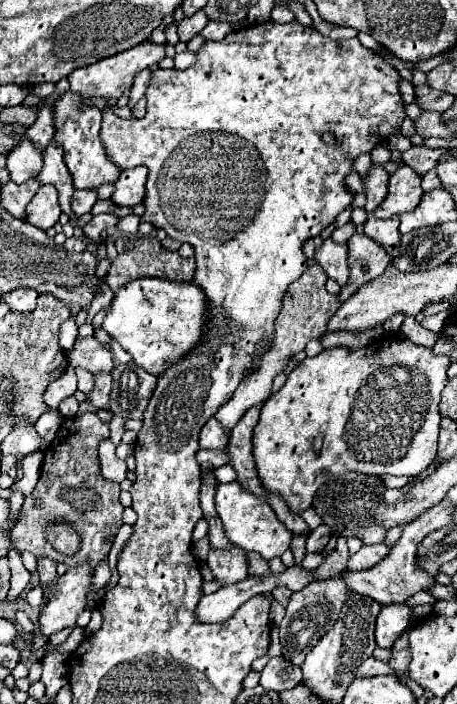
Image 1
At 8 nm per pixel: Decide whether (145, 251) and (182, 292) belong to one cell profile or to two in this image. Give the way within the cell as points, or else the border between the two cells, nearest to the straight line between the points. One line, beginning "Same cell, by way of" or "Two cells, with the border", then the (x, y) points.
Two cells, with the border (114, 292), (117, 292), (123, 285), (142, 278), (159, 278), (185, 283), (192, 282)

